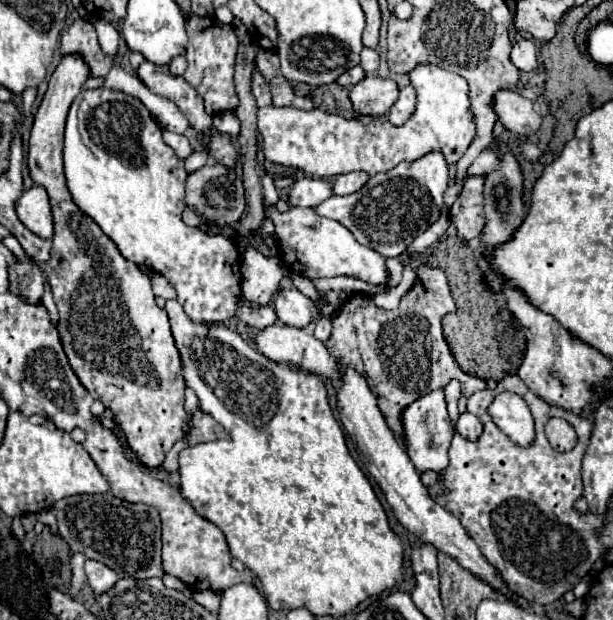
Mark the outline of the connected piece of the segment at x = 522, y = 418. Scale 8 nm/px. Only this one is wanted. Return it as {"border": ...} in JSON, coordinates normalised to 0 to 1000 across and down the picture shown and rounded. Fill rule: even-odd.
{"border":[[[821,632],[794,658],[798,671],[817,697],[824,697],[843,719],[866,719],[873,710],[869,671],[856,645],[837,632]]]}

